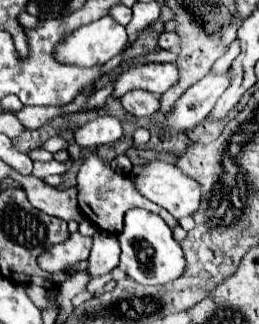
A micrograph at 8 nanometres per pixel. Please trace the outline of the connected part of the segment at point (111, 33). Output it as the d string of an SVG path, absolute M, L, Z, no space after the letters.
M101 17L93 23L81 25L65 35L53 49L53 57L63 65L99 67L119 55L127 45L125 27L111 17Z

